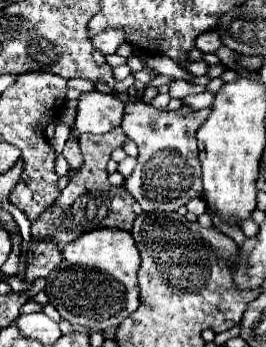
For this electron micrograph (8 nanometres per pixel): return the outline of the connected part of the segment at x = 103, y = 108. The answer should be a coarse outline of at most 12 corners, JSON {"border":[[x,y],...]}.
{"border":[[98,90],[78,98],[74,130],[106,134],[120,126],[124,104]]}

